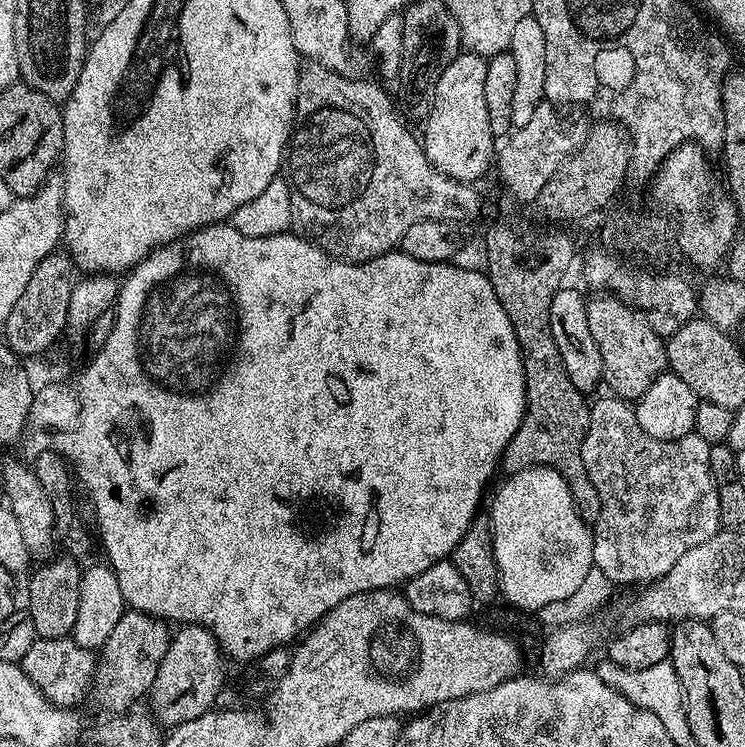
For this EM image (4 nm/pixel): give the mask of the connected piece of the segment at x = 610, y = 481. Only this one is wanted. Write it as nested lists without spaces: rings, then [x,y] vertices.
[[[604,394],[601,400],[592,400],[588,409],[588,429],[582,442],[584,472],[594,482],[598,498],[602,498],[602,514],[598,514],[592,528],[592,563],[606,574],[613,585],[647,585],[659,580],[694,546],[702,546],[711,536],[721,531],[718,490],[710,470],[712,445],[695,434],[677,440],[650,438],[638,426],[636,409],[629,401]]]

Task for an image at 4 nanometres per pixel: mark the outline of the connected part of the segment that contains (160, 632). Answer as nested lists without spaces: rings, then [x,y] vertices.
[[[135,610],[125,611],[122,618],[118,618],[118,626],[110,638],[106,638],[104,647],[99,649],[96,665],[96,679],[90,689],[91,699],[96,699],[112,714],[127,712],[133,707],[135,700],[145,699],[151,693],[152,683],[158,674],[158,666],[162,666],[162,658],[166,658],[170,628],[158,616],[151,616],[145,612]]]

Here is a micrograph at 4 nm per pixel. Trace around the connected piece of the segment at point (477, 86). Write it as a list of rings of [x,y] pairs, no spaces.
[[[464,50],[461,51],[459,56],[454,58],[454,62],[450,62],[450,66],[446,66],[446,70],[442,70],[442,78],[438,78],[438,87],[434,90],[434,106],[430,110],[430,114],[423,121],[422,127],[424,127],[424,136],[422,132],[422,143],[424,146],[424,152],[428,156],[429,162],[431,162],[433,168],[442,173],[442,175],[448,177],[450,180],[458,180],[461,182],[476,182],[479,176],[484,176],[494,164],[494,148],[492,152],[492,143],[494,143],[494,137],[490,130],[490,114],[486,111],[486,66],[488,60],[483,56],[474,54],[473,52]]]

